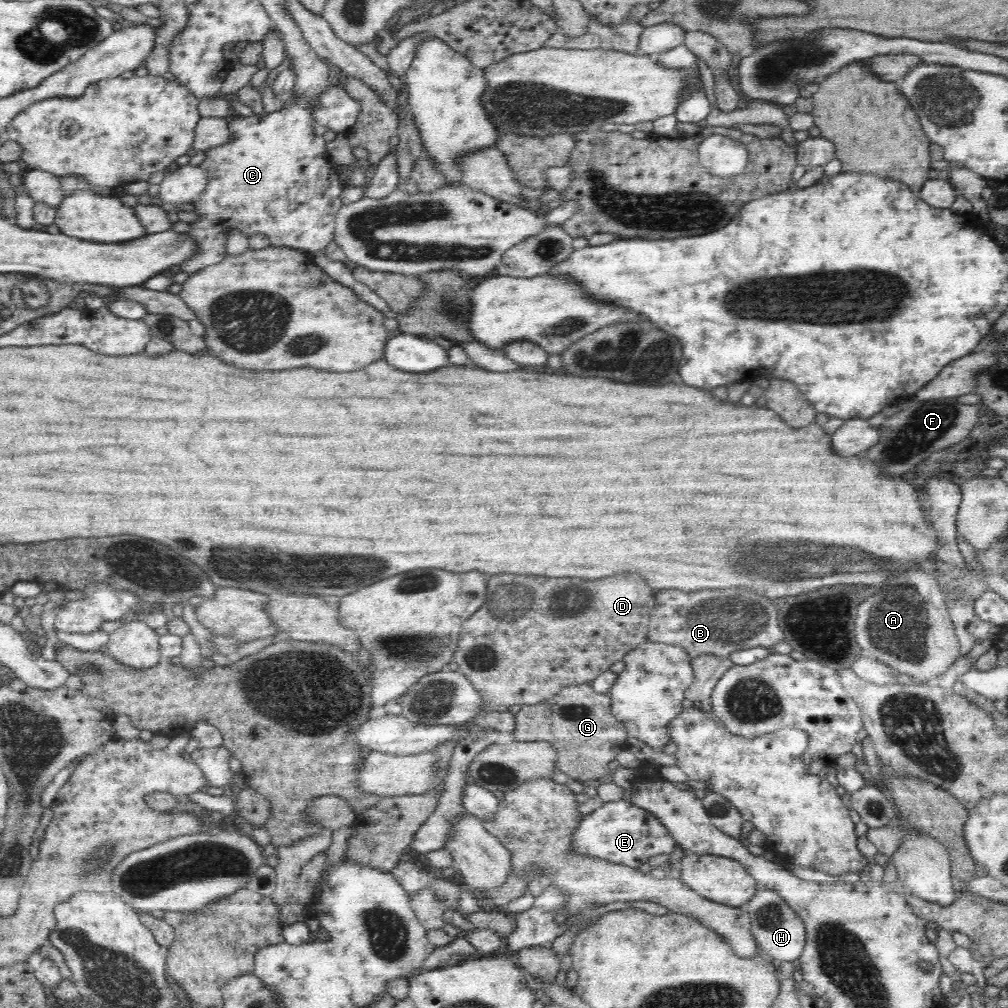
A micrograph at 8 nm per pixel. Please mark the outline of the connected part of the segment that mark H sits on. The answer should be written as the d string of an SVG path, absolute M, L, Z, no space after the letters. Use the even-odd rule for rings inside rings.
M758 888L754 898L749 900L751 918L751 931L762 950L762 954L768 959L782 961L794 961L802 954L806 944L805 924L798 913L790 906L784 897L772 888Z

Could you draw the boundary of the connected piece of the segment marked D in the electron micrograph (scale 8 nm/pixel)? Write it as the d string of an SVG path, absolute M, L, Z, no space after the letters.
M632 572L616 574L602 580L580 580L580 578L546 578L546 576L520 576L520 574L500 574L487 578L488 597L486 603L460 628L460 641L454 654L453 661L458 664L458 671L462 673L473 687L480 693L483 700L484 713L493 711L496 706L512 706L536 704L553 697L561 688L589 683L599 674L610 671L610 666L634 651L642 642L646 642L649 626L649 604L653 590L648 590L644 578Z

